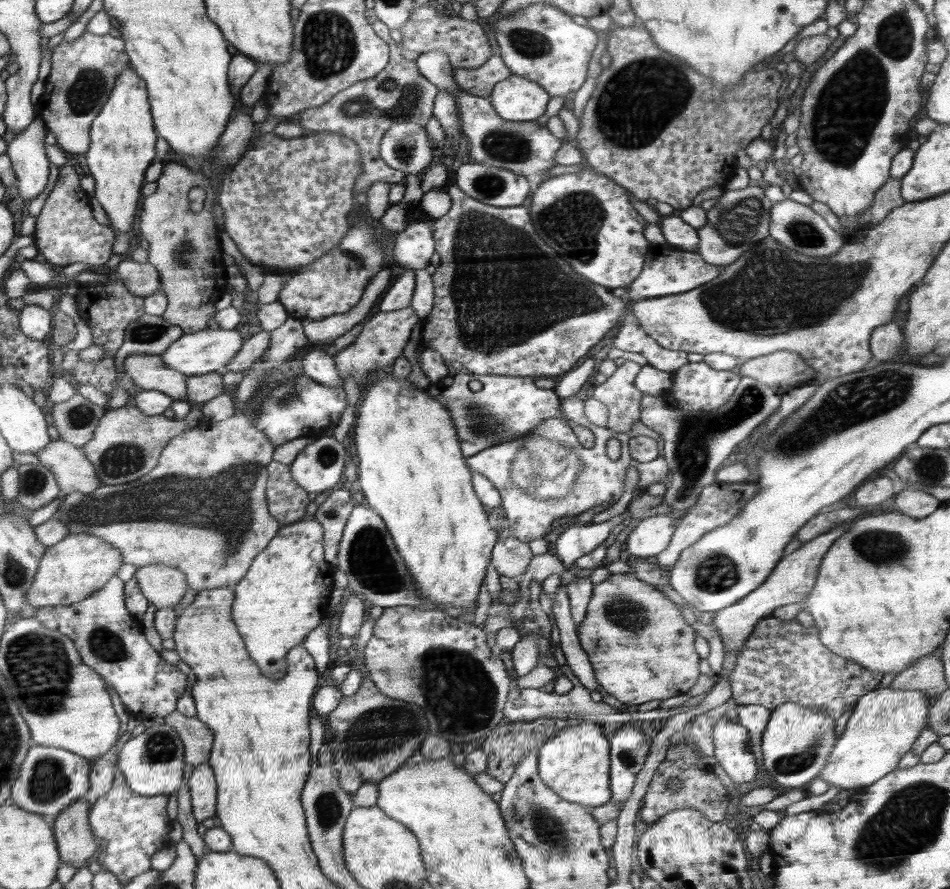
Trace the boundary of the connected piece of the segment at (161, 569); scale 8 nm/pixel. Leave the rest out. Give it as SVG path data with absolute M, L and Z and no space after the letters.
M162 564L139 567L134 574L140 591L157 607L175 608L188 592L187 577L179 569Z

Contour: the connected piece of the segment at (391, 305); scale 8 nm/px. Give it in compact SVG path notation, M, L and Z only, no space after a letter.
M407 269L396 281L389 286L379 302L379 312L390 312L411 306L411 300L415 294L417 272L414 269Z

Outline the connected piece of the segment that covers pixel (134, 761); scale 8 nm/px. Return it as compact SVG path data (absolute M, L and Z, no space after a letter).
M157 724L122 744L117 758L117 771L126 777L132 792L139 793L140 796L171 795L183 784L185 755L186 748L179 732L172 725Z

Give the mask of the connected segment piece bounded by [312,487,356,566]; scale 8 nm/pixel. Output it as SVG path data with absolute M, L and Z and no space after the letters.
M348 487L337 489L318 506L312 518L319 521L323 528L323 555L328 563L337 565L336 556L340 545L344 527L348 517L355 507Z

